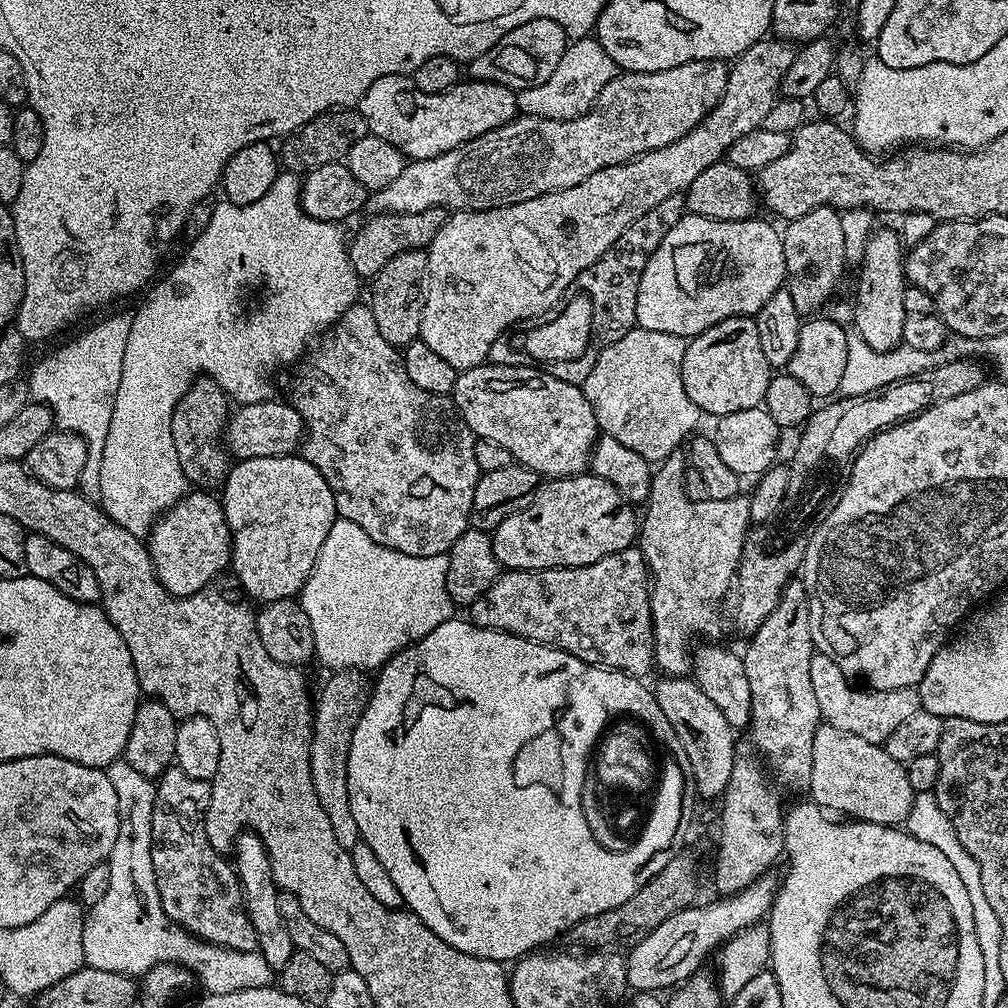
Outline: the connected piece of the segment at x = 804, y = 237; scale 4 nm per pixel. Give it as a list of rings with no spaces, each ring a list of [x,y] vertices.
[[[815,208],[802,218],[787,221],[783,229],[786,254],[786,287],[794,306],[802,314],[816,314],[840,284],[840,275],[846,271],[844,255],[846,242],[842,239],[842,218],[834,208]]]

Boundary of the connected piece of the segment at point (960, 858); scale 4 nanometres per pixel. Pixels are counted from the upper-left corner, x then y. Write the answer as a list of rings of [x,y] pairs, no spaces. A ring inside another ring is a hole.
[[[935,791],[917,792],[914,802],[910,806],[910,814],[906,821],[906,830],[920,842],[930,842],[937,850],[942,850],[946,858],[958,870],[958,878],[962,878],[962,886],[966,886],[966,894],[970,897],[970,906],[974,910],[974,934],[982,946],[999,945],[1002,940],[1002,922],[998,922],[998,914],[990,906],[986,899],[986,890],[982,890],[982,874],[978,862],[966,850],[966,846],[960,844],[958,834],[950,822],[950,818],[938,806],[938,798]]]

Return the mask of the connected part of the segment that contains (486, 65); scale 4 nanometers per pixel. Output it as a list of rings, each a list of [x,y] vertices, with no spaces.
[[[538,18],[526,22],[522,26],[514,26],[486,54],[478,54],[478,58],[467,61],[466,72],[473,80],[485,80],[501,84],[513,90],[542,86],[558,66],[565,63],[564,51],[570,48],[570,37],[558,26],[558,22],[550,22],[550,18]]]

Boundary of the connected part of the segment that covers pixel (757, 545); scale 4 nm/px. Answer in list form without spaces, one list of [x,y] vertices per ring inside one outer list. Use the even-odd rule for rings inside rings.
[[[952,358],[949,361],[946,364],[933,363],[932,367],[927,368],[919,376],[896,380],[884,388],[875,388],[866,396],[846,396],[821,403],[824,405],[821,408],[819,405],[799,429],[800,441],[796,444],[796,453],[793,454],[792,460],[790,459],[790,486],[786,489],[786,498],[778,514],[772,520],[749,527],[748,536],[744,539],[740,568],[736,571],[734,581],[736,605],[732,608],[732,624],[744,635],[744,638],[752,637],[758,630],[758,626],[762,626],[762,622],[770,618],[770,610],[778,606],[782,590],[788,585],[788,581],[801,571],[804,555],[808,549],[808,537],[811,536],[813,528],[830,514],[830,510],[834,510],[842,490],[848,484],[856,455],[859,454],[861,448],[877,432],[891,428],[892,425],[902,420],[909,420],[910,417],[917,416],[919,412],[925,412],[931,404],[941,404],[946,402],[946,398],[958,398],[958,394],[970,394],[970,390],[978,390],[978,386],[986,383],[985,365],[979,359]]]

